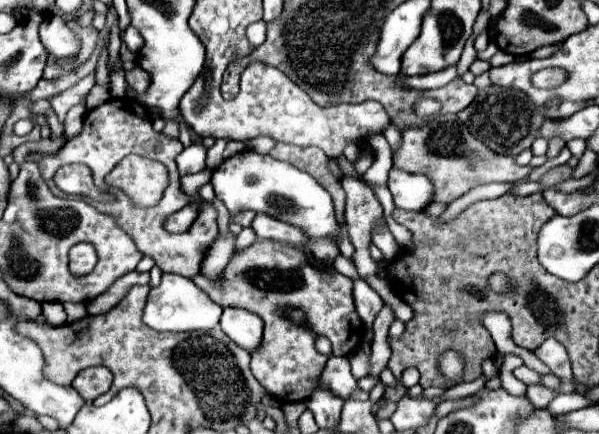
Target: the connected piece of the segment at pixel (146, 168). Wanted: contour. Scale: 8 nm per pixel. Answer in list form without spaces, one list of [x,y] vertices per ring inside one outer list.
[[[126,156],[124,162],[106,176],[106,184],[122,190],[134,206],[150,208],[160,202],[164,188],[168,186],[168,170],[156,160]]]

